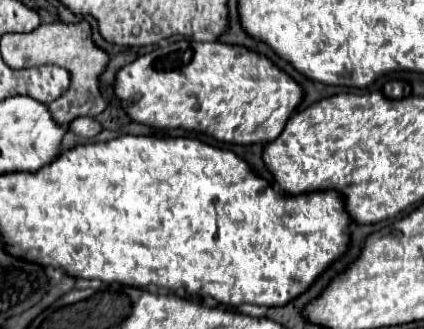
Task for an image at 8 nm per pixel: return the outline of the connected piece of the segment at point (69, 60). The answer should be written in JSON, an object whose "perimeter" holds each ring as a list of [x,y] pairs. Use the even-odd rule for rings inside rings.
{"perimeter":[[[79,21],[73,25],[63,23],[39,25],[31,33],[7,33],[1,39],[1,55],[11,69],[35,65],[59,65],[65,71],[69,71],[71,87],[67,89],[67,93],[63,93],[63,97],[49,103],[51,117],[55,117],[55,121],[59,121],[61,125],[67,125],[75,117],[95,117],[107,107],[107,103],[99,93],[99,75],[105,71],[109,55],[93,45],[87,21]]]}

